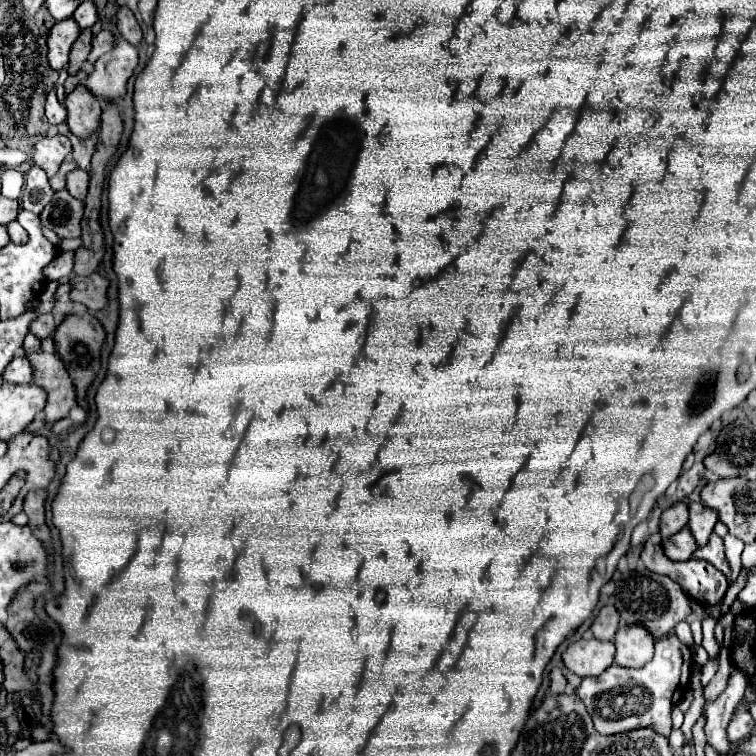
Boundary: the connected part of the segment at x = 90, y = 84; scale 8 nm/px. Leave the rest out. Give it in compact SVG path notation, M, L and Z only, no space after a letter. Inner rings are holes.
M119 40L115 50L107 52L103 58L99 58L99 62L95 62L95 70L89 74L85 86L93 96L121 104L127 94L127 80L133 76L137 64L137 48L125 40Z

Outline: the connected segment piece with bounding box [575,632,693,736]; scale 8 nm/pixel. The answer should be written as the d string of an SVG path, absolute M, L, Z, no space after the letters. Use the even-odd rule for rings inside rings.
M673 632L655 642L655 656L643 668L623 668L611 664L601 676L583 678L575 694L583 700L593 718L595 730L603 736L625 734L637 728L653 728L663 736L671 732L671 710L687 692L691 678L693 654Z

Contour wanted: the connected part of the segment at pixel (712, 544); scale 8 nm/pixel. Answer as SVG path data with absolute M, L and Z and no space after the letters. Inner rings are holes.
M711 534L707 546L703 548L697 548L693 552L693 558L699 558L699 560L705 560L709 564L713 564L717 570L721 570L727 578L731 578L731 570L729 570L729 562L725 558L725 548L723 548L723 540L717 536L717 534Z

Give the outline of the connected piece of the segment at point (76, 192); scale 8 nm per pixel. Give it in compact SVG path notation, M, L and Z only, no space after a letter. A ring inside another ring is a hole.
M77 168L77 170L73 170L71 176L67 176L67 190L69 190L75 198L85 200L85 196L87 196L87 188L89 188L89 180L91 180L89 172Z

